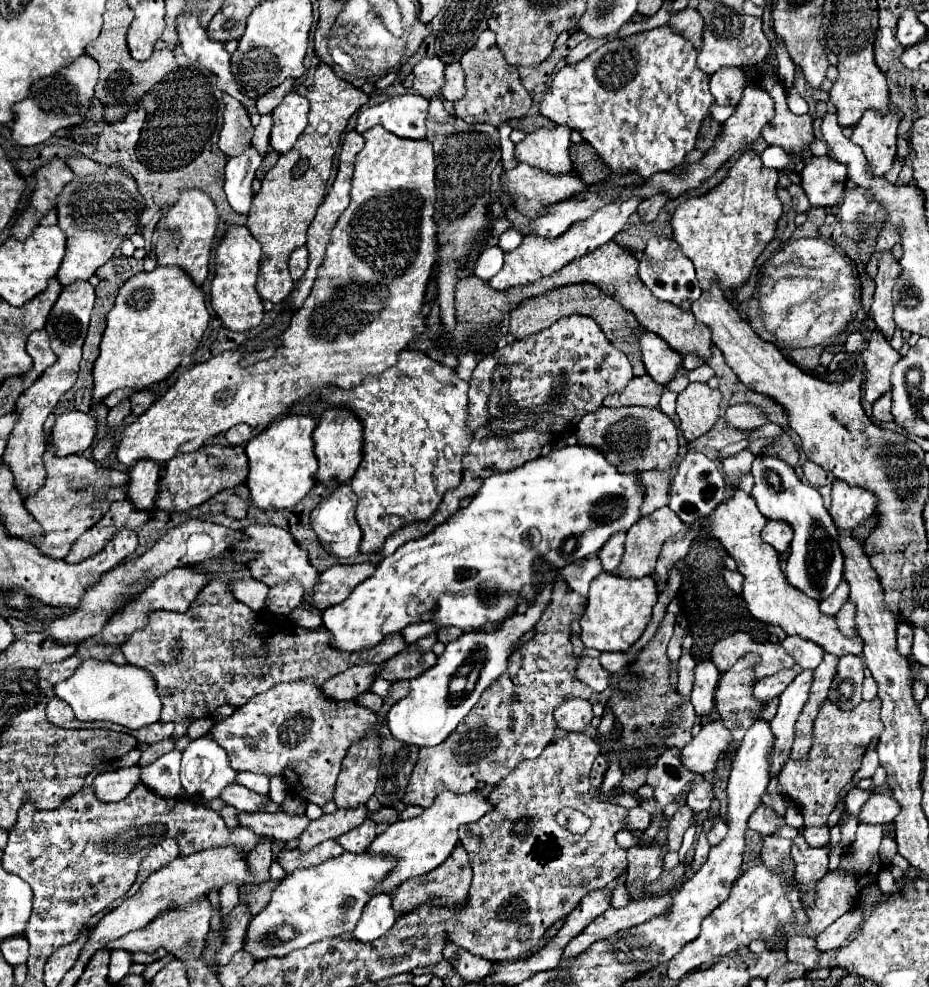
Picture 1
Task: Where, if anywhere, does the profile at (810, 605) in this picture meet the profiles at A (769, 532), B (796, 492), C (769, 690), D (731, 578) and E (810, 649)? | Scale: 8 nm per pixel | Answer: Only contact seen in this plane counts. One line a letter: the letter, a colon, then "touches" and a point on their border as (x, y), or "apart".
A: touches (768, 543)
B: touches (795, 587)
C: apart
D: touches (742, 581)
E: touches (808, 640)

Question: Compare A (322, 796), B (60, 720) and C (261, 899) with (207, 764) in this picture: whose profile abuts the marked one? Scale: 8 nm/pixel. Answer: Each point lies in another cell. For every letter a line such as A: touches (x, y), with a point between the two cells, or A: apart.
A: touches (225, 752)
B: apart
C: apart

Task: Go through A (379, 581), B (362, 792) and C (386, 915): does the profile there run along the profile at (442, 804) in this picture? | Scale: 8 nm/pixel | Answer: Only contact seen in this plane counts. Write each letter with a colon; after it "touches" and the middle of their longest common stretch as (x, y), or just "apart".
A: apart
B: apart
C: touches (382, 892)

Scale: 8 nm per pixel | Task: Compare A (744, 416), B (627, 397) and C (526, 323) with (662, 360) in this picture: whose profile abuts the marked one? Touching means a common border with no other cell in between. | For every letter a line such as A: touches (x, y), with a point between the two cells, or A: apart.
A: apart
B: touches (654, 380)
C: touches (640, 352)

